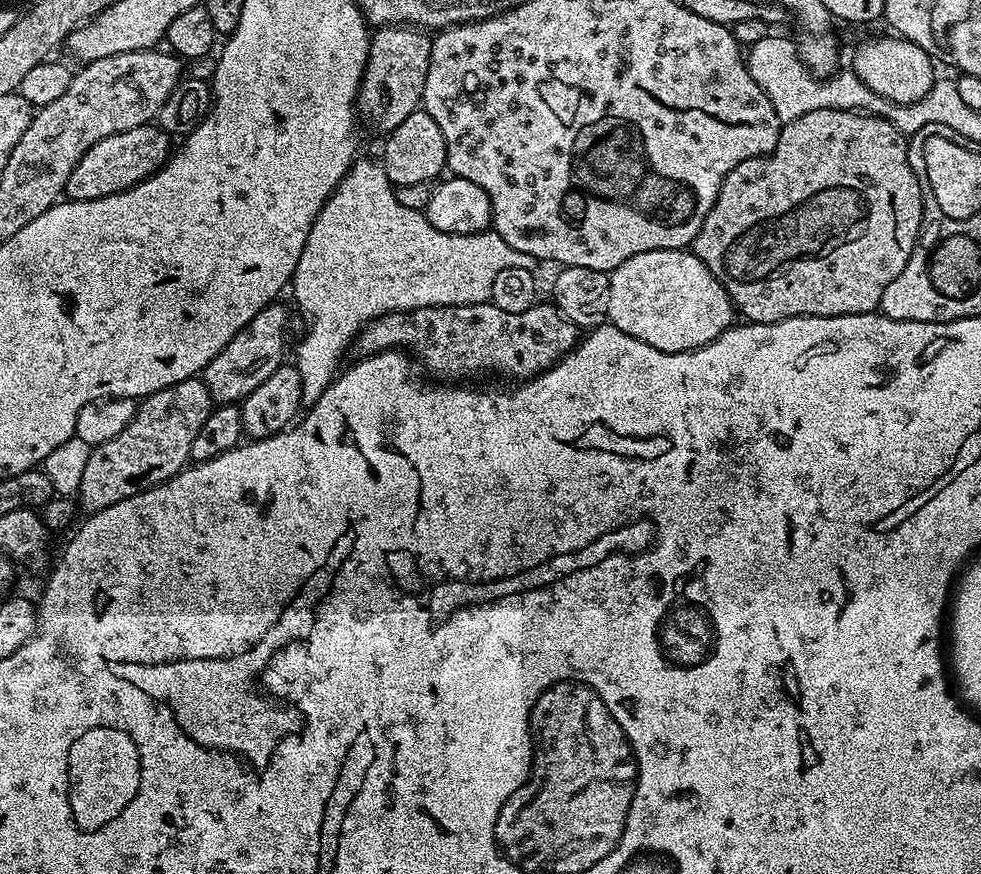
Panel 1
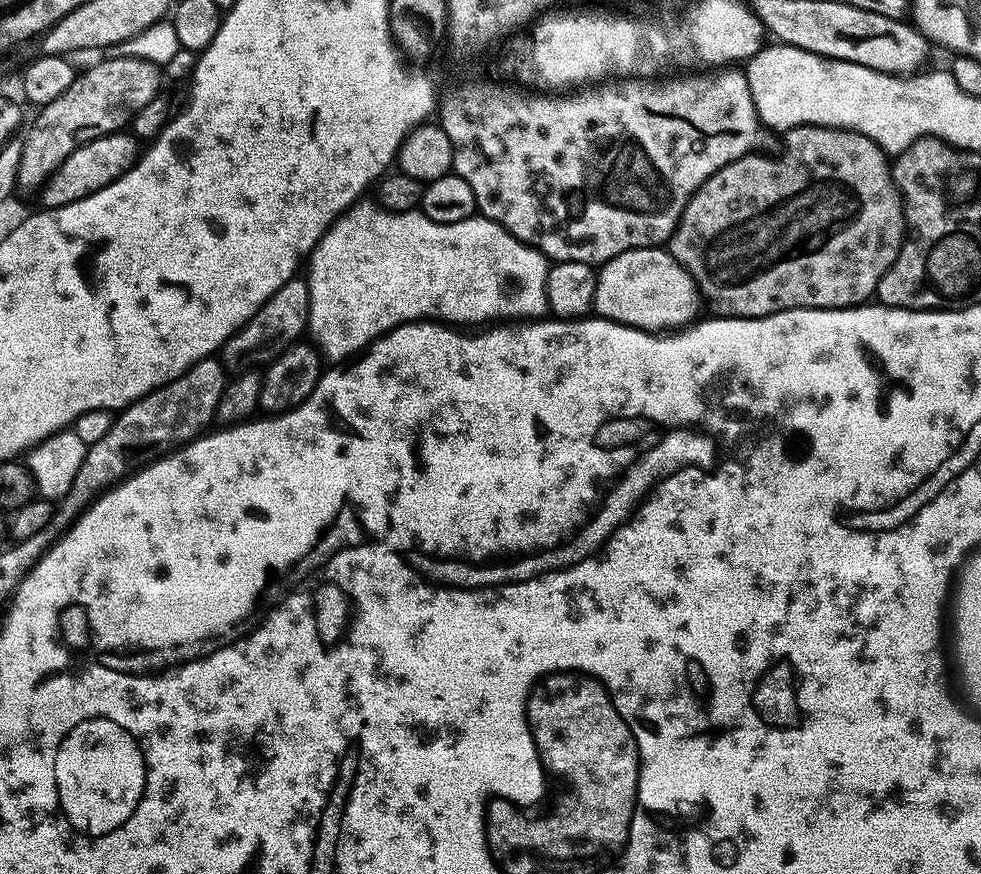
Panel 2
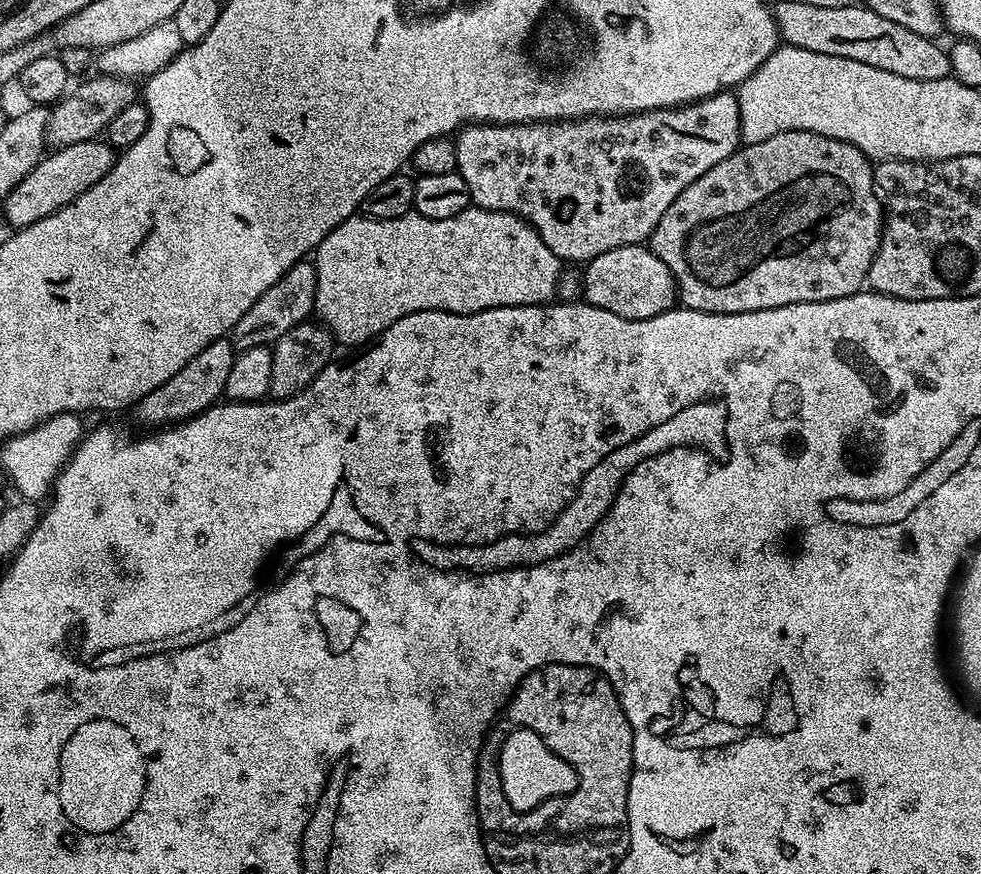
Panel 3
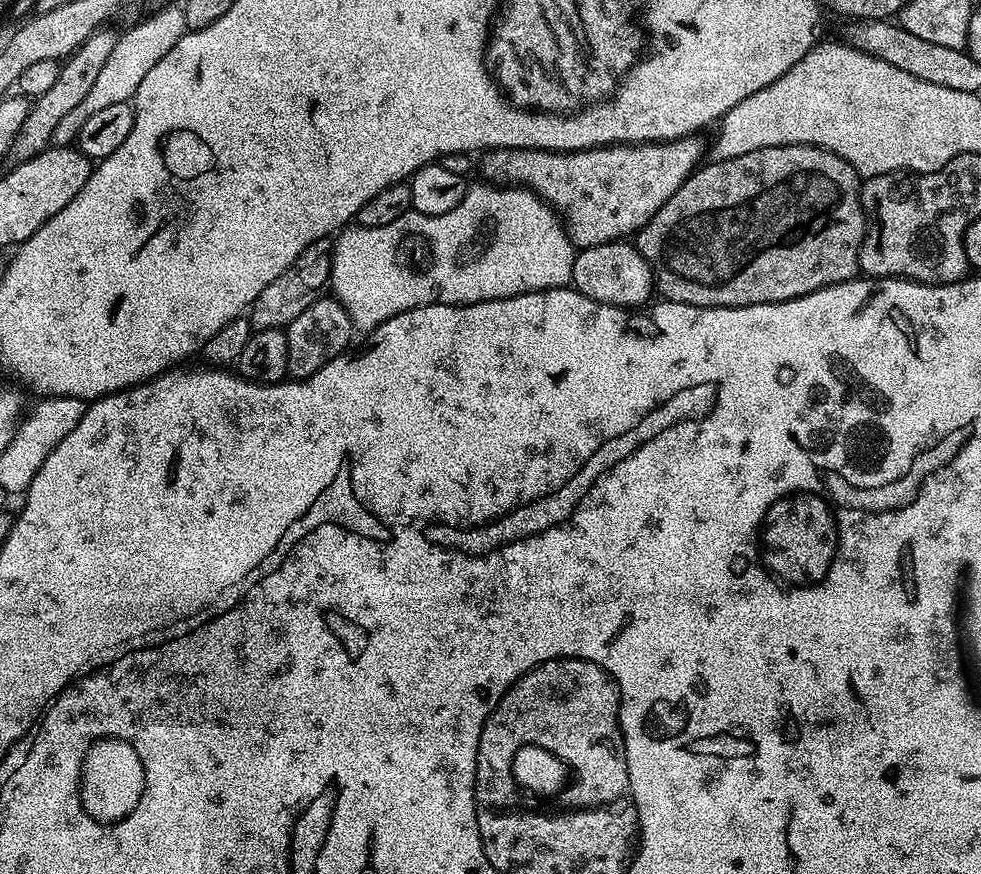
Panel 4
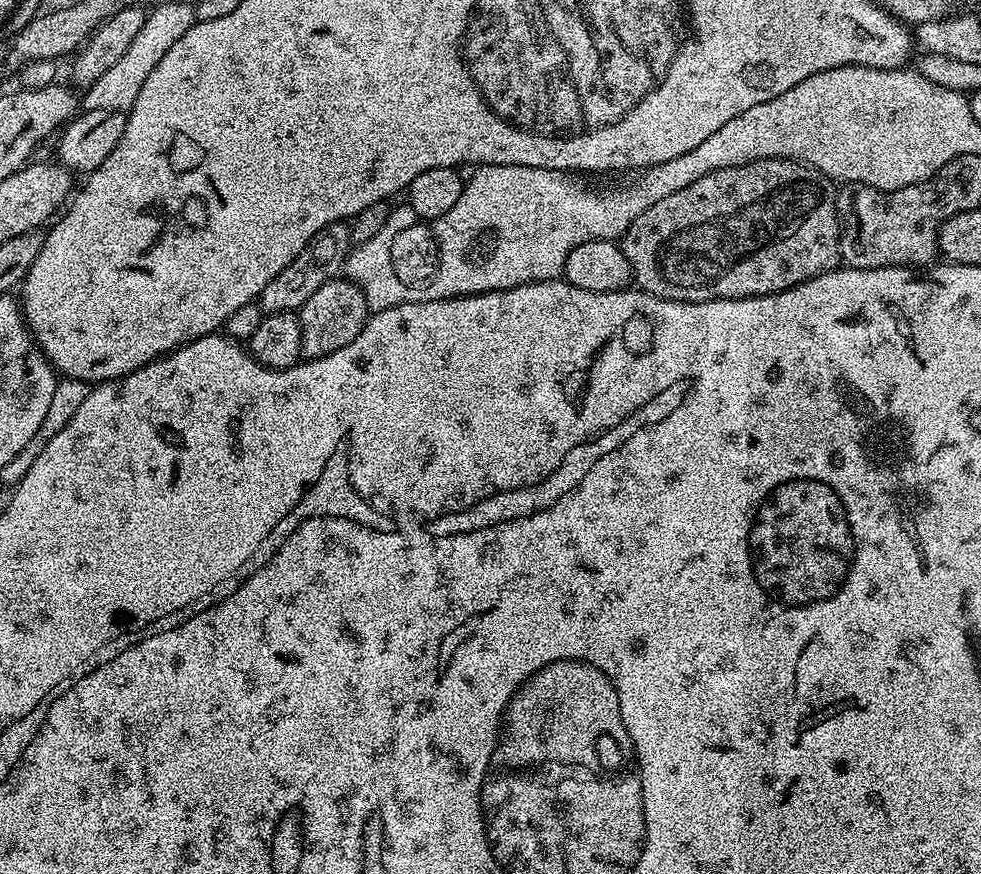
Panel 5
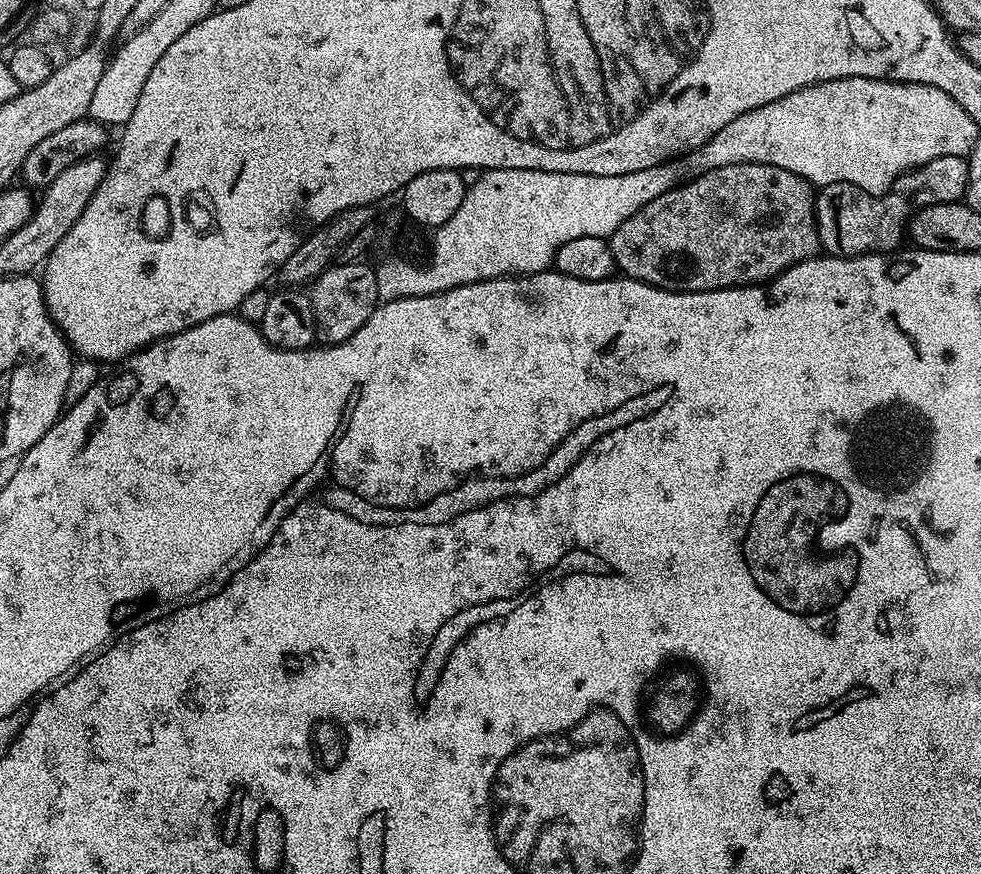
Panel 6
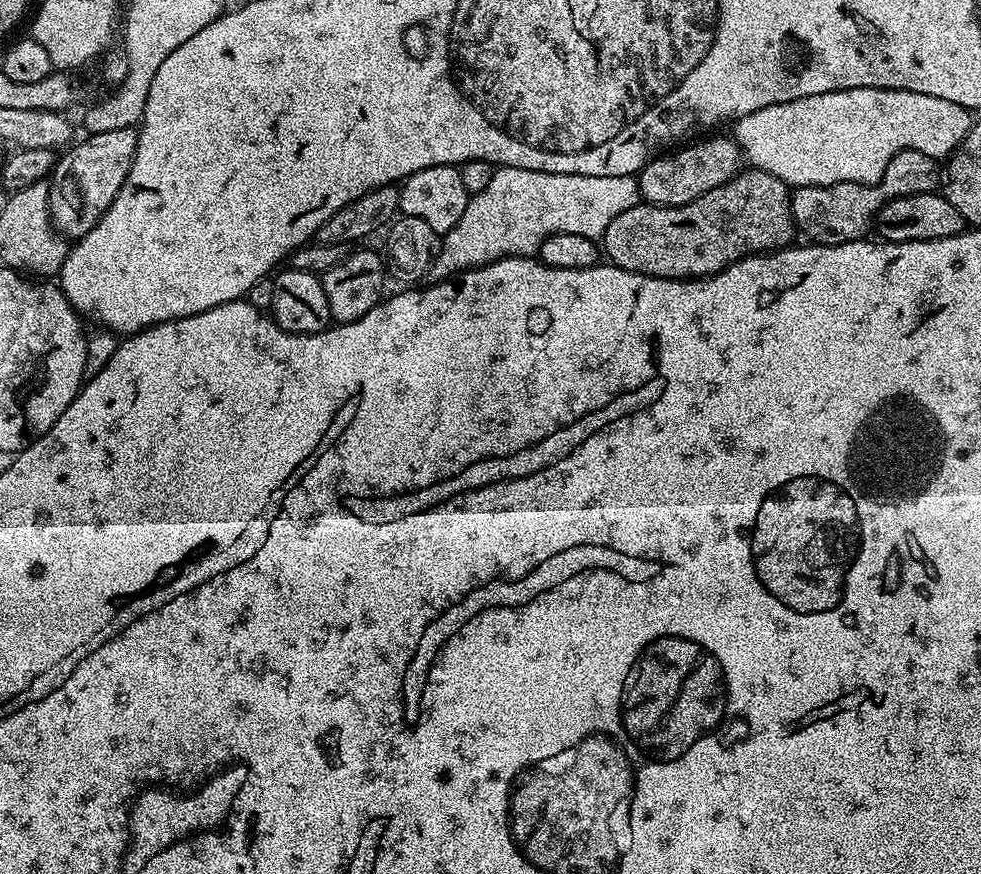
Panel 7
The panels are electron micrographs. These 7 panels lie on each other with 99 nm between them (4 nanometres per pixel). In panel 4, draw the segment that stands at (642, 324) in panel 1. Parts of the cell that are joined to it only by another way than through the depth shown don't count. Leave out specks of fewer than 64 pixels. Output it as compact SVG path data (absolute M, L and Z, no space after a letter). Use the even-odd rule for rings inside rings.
M611 240L608 244L599 244L593 248L581 248L570 261L570 271L571 287L586 294L586 298L594 298L616 308L636 310L647 305L653 299L651 296L654 296L652 268L632 242Z

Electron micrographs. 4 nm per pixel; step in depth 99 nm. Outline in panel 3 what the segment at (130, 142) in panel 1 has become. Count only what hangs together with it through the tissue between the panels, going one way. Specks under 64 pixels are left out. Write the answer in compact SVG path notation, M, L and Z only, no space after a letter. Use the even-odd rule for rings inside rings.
M97 138L78 142L74 146L57 148L49 151L43 160L14 186L14 190L2 202L4 216L12 223L13 229L25 228L74 202L90 186L94 186L112 169L114 163L114 149L111 144Z

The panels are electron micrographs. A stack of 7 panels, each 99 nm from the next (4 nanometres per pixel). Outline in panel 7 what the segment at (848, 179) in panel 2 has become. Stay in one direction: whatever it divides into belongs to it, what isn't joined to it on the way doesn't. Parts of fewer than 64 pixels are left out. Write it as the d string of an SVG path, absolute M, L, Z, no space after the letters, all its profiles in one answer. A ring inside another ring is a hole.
M749 167L730 178L730 182L714 186L714 190L706 190L706 194L702 194L702 198L694 198L694 202L686 202L682 206L658 206L641 202L630 210L622 210L622 214L618 214L618 218L606 226L602 252L622 270L667 280L694 280L712 276L744 256L787 248L793 243L792 235L797 235L797 232L796 221L792 218L792 192L789 185L774 178L774 174L766 174L761 168Z

